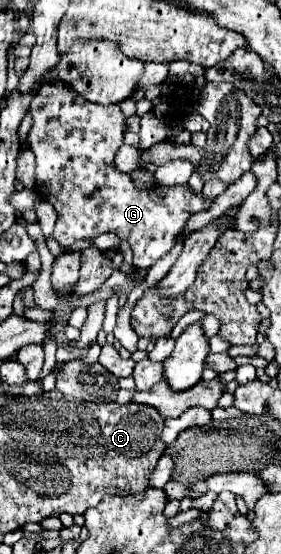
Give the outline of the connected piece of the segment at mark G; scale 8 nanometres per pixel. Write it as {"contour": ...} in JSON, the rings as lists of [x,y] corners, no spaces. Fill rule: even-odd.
{"contour":[[[56,80],[42,84],[30,104],[30,112],[34,116],[34,124],[28,138],[30,148],[36,156],[36,194],[40,198],[46,198],[58,212],[54,238],[60,242],[62,248],[80,238],[96,238],[96,234],[114,232],[118,234],[118,238],[128,240],[134,252],[134,266],[148,270],[158,258],[170,252],[176,242],[176,234],[186,226],[188,218],[212,204],[212,200],[204,200],[202,194],[190,194],[190,188],[186,184],[174,188],[154,186],[150,190],[136,190],[130,176],[114,168],[114,154],[124,144],[126,132],[126,116],[122,114],[118,104],[92,104],[74,94],[74,90],[70,90],[64,82]]]}

